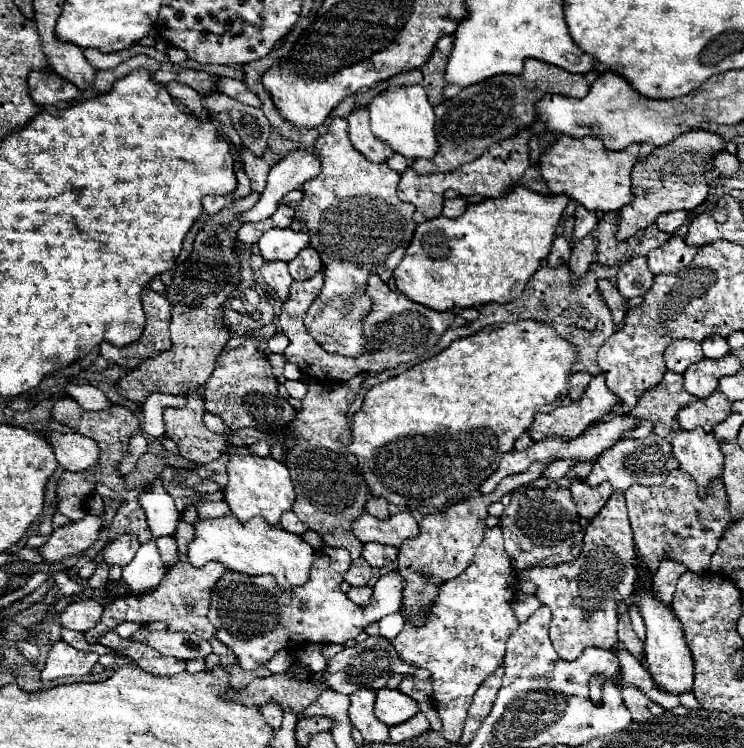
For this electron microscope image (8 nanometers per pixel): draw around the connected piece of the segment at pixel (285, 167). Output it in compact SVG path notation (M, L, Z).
M298 148L298 150L288 152L278 164L270 168L266 190L262 192L256 206L244 212L244 220L270 218L276 212L282 196L302 186L306 180L316 178L320 174L320 166L322 164L314 148L306 148L306 150Z

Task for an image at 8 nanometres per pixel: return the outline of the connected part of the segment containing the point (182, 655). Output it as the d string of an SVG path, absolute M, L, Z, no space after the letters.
M136 630L136 634L130 636L130 640L142 642L154 650L158 650L164 656L176 656L180 660L194 660L194 658L206 658L212 654L210 644L200 638L198 634L184 634L184 632L150 632L150 630Z

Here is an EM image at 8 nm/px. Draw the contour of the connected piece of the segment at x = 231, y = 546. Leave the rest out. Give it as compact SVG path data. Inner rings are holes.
M232 512L220 518L198 518L194 524L194 540L188 544L188 562L196 568L208 562L220 562L230 570L262 576L272 574L282 588L294 588L308 582L312 562L316 560L314 550L300 536L288 534L280 526L268 524L262 516L254 516L248 522L240 522Z

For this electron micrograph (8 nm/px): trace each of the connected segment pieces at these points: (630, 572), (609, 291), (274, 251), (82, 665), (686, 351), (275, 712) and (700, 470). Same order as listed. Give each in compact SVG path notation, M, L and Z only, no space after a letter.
M614 492L600 514L586 528L582 552L576 562L532 566L518 574L520 580L530 580L538 586L536 598L540 598L552 610L550 640L562 660L576 660L588 646L612 650L612 646L618 642L616 602L628 600L634 593L636 560L637 550L624 494Z
M598 280L598 290L600 290L600 294L604 294L604 300L606 300L608 308L612 310L614 322L620 326L624 322L626 300L620 296L620 292L616 290L616 286L610 280Z
M290 228L268 230L258 240L260 254L268 262L274 262L274 260L290 262L306 246L308 246L308 234L306 232L292 232Z
M64 640L56 642L46 658L42 668L42 680L56 680L62 676L84 676L90 674L92 666L98 662L98 654L80 652L66 644Z
M676 340L664 352L666 368L672 372L678 372L678 374L682 374L690 364L700 362L702 358L704 358L704 354L702 354L700 344L692 342L692 340Z
M268 702L268 704L264 704L264 706L260 708L260 712L262 712L262 716L266 718L266 722L268 722L274 730L278 730L278 728L282 726L282 710L280 710L280 704L278 704L278 702Z
M702 428L678 430L672 434L674 456L680 468L686 470L698 484L700 494L706 494L706 486L712 478L718 478L724 468L724 456L716 446L716 438Z

